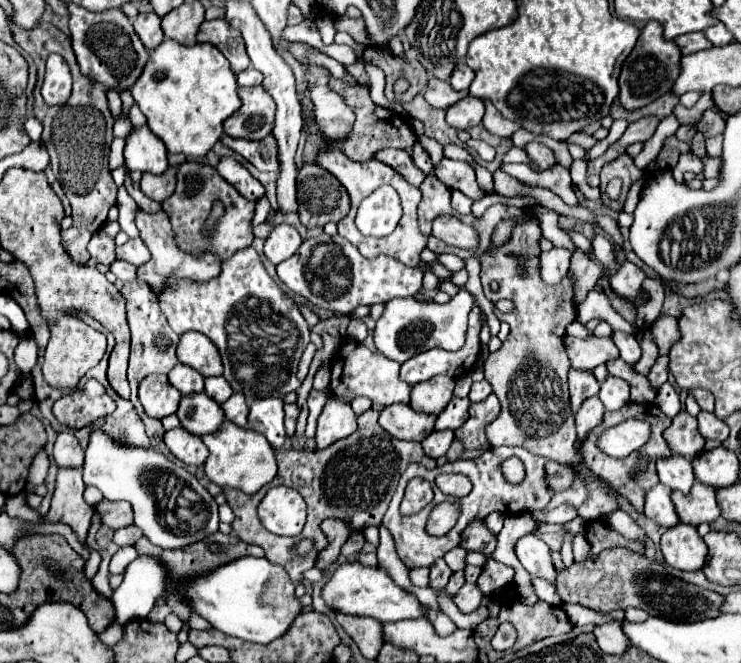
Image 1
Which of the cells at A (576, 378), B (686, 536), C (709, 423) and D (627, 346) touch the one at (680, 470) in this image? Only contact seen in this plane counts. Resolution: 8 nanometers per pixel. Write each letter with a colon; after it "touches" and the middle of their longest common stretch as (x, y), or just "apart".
A: apart
B: apart
C: apart
D: apart

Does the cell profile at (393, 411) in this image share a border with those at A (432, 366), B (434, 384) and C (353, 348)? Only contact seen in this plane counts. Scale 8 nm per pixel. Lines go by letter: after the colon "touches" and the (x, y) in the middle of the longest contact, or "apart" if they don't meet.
A: apart
B: touches (421, 412)
C: touches (396, 403)

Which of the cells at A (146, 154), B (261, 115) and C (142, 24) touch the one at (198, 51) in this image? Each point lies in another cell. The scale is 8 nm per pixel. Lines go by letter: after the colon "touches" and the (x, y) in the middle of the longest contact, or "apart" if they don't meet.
A: touches (159, 138)
B: touches (235, 111)
C: touches (157, 45)

